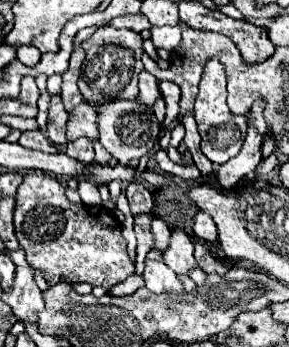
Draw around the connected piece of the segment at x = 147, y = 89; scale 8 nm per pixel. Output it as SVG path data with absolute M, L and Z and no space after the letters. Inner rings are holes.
M141 72L139 76L139 100L147 106L153 106L161 98L159 82L151 72Z

